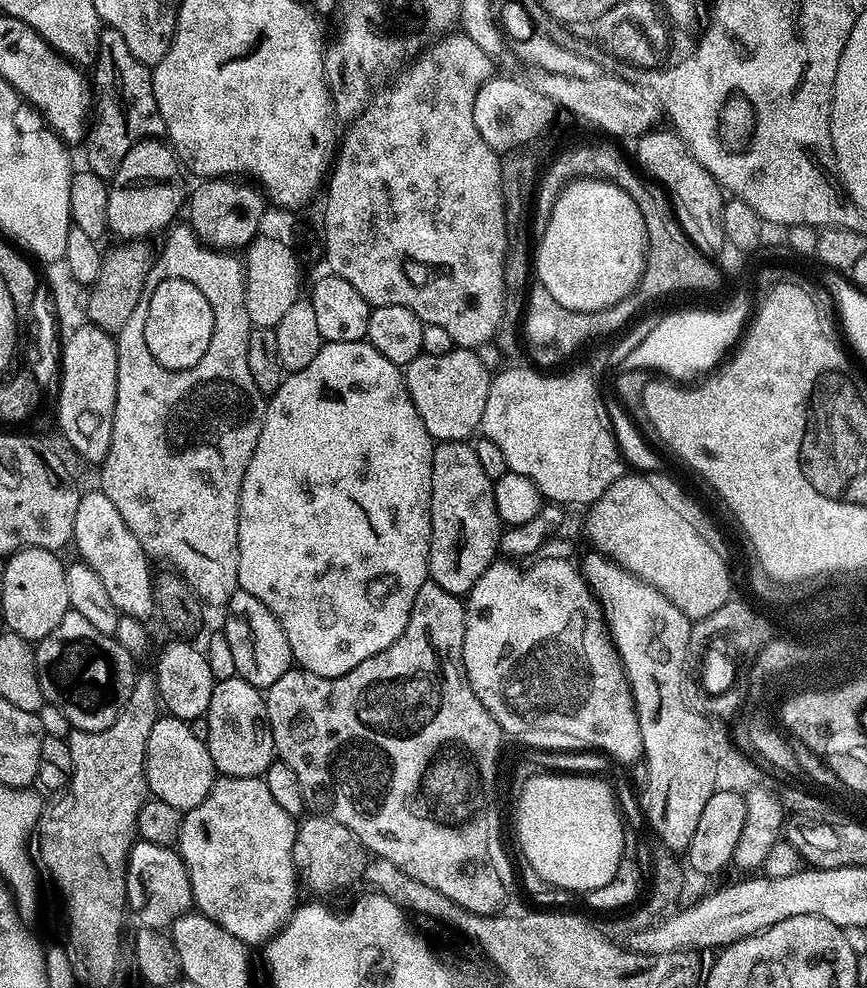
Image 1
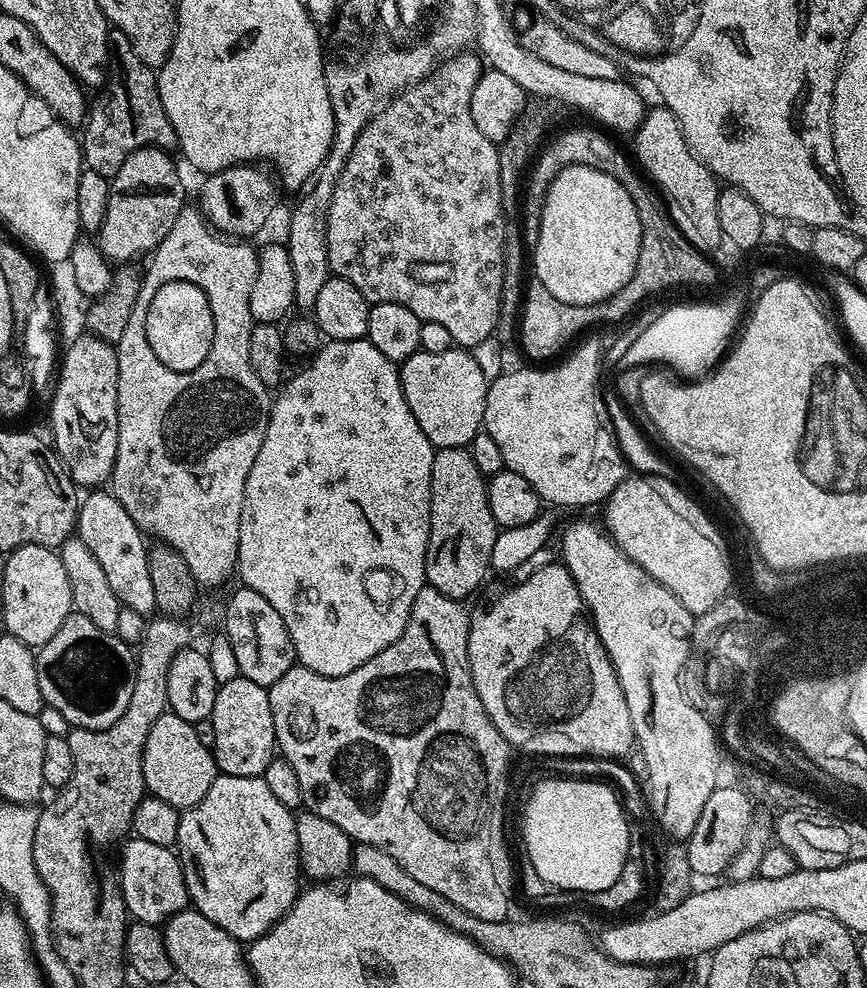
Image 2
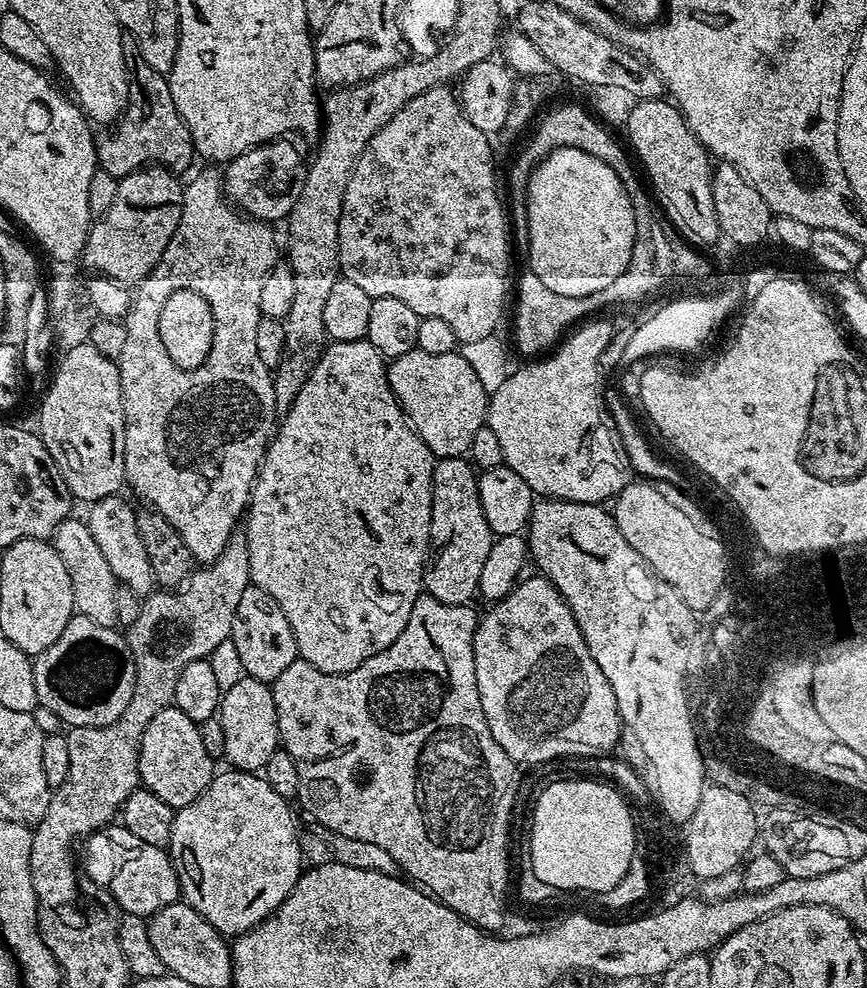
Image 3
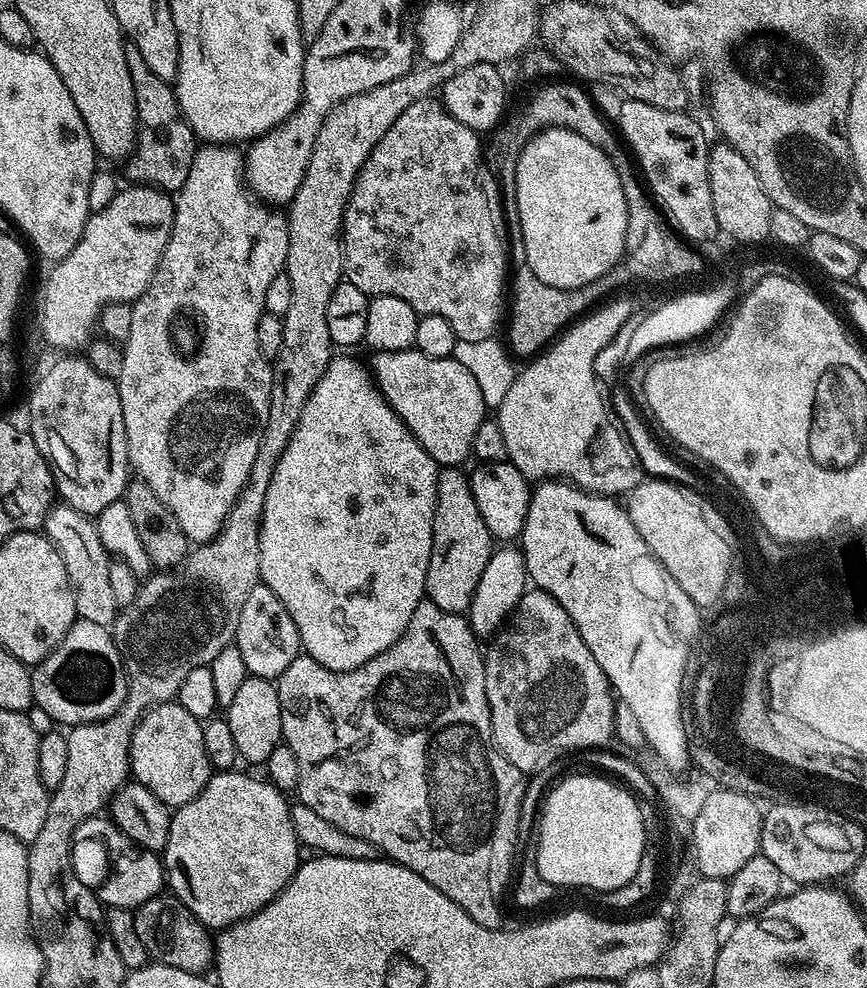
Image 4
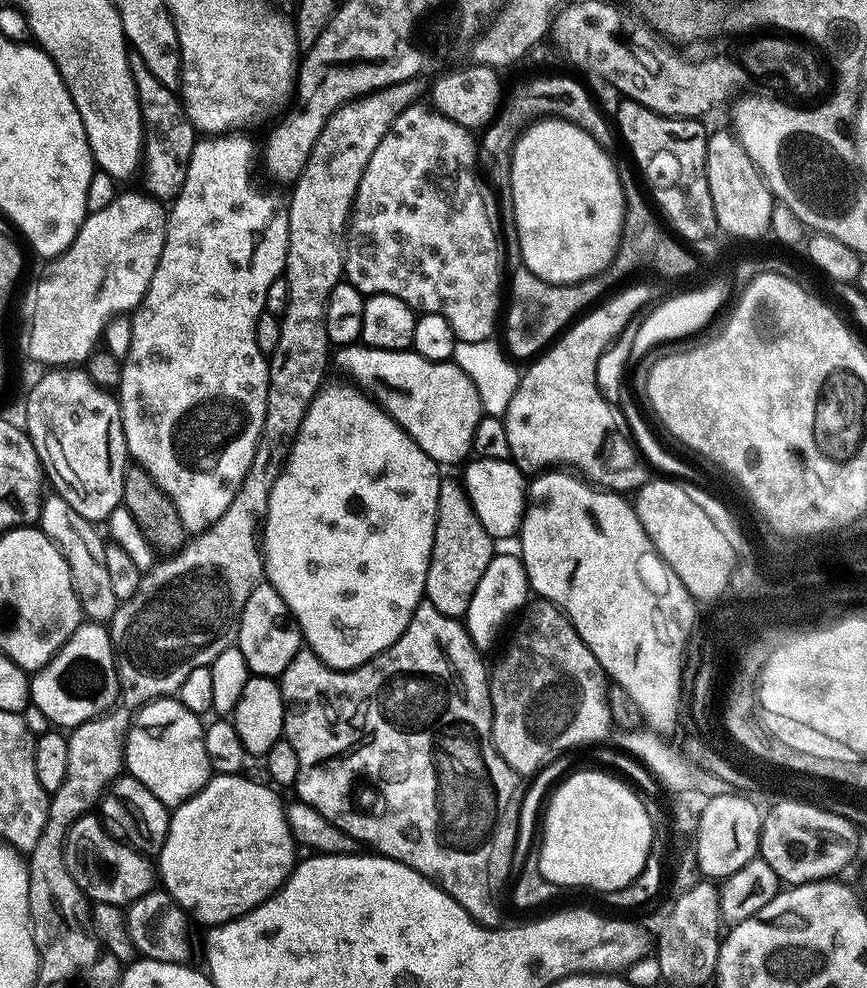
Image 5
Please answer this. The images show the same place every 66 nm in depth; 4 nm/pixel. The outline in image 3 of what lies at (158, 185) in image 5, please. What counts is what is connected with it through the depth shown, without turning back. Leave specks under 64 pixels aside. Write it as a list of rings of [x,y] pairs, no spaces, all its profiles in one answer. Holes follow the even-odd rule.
[[[122,35],[124,51],[127,104],[119,120],[104,137],[97,139],[96,162],[99,171],[114,177],[128,176],[145,166],[163,166],[173,174],[180,174],[194,161],[194,149],[186,122],[178,114],[174,100],[170,98],[168,77],[163,72],[150,70],[136,51],[133,36]],[[116,128],[116,129],[115,129]]]

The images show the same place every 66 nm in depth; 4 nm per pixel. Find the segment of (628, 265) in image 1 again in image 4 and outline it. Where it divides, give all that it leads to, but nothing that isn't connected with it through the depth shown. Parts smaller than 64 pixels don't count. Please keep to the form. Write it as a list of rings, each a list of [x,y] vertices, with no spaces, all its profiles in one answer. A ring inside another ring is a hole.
[[[546,128],[531,137],[532,140],[520,152],[520,157],[515,157],[514,172],[516,168],[516,216],[520,219],[520,236],[524,239],[524,260],[534,274],[544,283],[560,288],[581,288],[590,282],[600,280],[608,274],[615,264],[618,264],[624,256],[624,243],[626,242],[626,230],[628,229],[628,211],[626,210],[626,198],[622,190],[622,182],[610,162],[610,158],[598,146],[586,142],[578,134],[574,134],[568,128]]]

